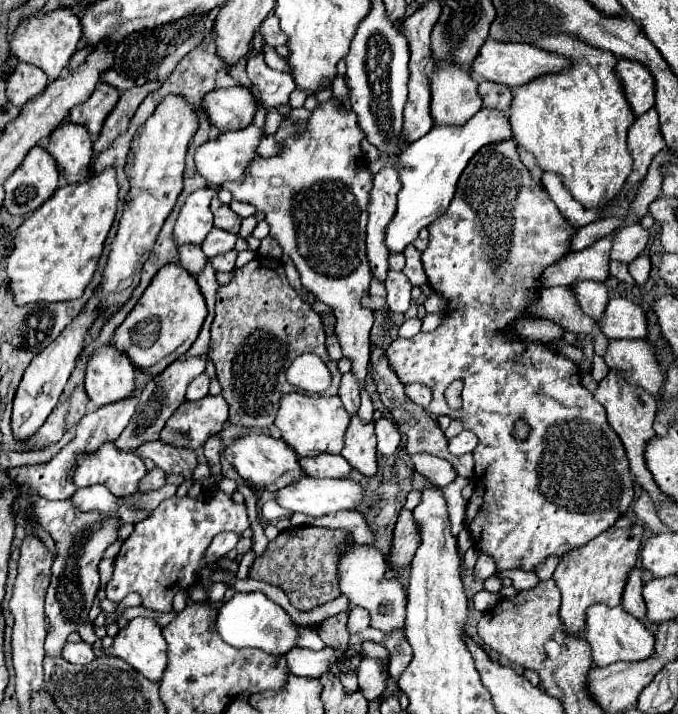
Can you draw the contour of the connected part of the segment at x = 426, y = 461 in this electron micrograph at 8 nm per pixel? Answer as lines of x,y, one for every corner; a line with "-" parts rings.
416,453
416,455
410,455
412,463
414,463
414,469
426,477
428,481
432,481
436,487
446,487
450,485
454,479
456,479
456,471
454,467
440,459
440,457
432,457
428,453

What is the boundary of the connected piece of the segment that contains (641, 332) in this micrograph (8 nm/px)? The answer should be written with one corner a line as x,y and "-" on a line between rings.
610,299
600,329
610,339
640,339
648,335
646,313
628,299

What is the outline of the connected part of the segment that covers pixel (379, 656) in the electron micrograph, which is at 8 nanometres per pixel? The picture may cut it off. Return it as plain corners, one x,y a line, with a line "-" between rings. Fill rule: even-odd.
366,641
362,645
362,651
360,651
362,657
370,657
370,659
376,659
380,665
382,665
382,671
388,673
388,651
384,645
380,643
374,643
374,641

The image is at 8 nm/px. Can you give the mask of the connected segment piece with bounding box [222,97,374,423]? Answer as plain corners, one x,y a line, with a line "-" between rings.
336,97
326,103
318,103
312,111
310,123
304,133
294,131
290,127
290,119
284,119
276,131
276,141
280,143
280,153
270,159
256,159
250,163
250,171
246,171
246,179
242,183
224,183
222,189
232,191
234,199
248,201
256,205
256,209
266,213
266,221
270,223
270,235
282,245
284,253
292,257
302,285
312,291
322,303
326,303
336,317
336,337
342,347
342,355
352,361
352,373
360,383
360,409
358,417
362,423
372,423
372,399
366,391
366,375
370,361
370,329
374,323
372,311
360,305
362,297
368,295
370,287
370,267
366,259
366,223
368,223
368,203
370,203
370,183
372,175
364,165
364,155
360,151
360,141
364,133
356,123
356,115
348,111

